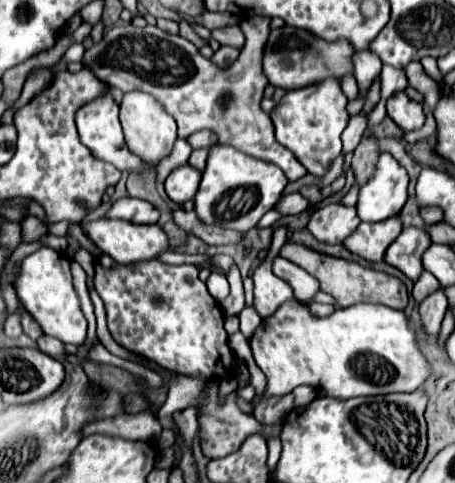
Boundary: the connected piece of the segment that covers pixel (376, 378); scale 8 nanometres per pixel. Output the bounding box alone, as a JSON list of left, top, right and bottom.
[249,300,429,398]

